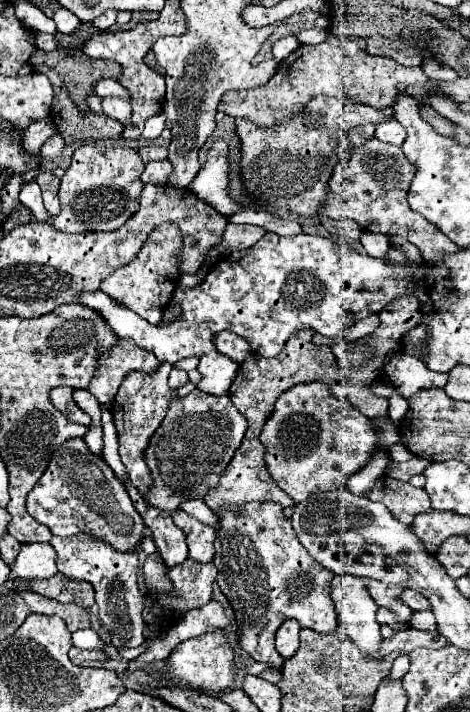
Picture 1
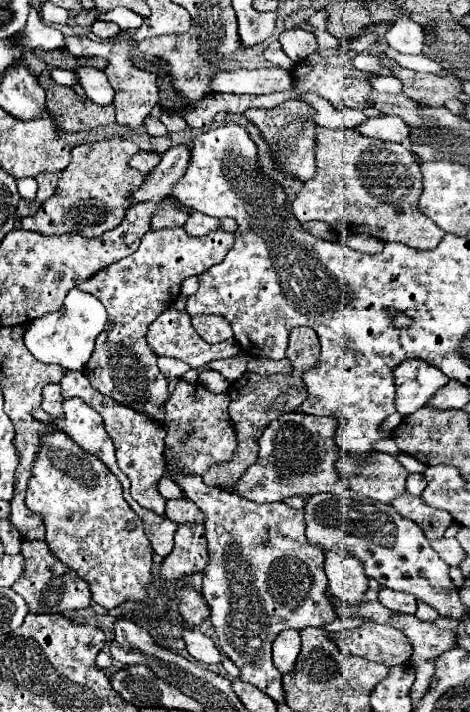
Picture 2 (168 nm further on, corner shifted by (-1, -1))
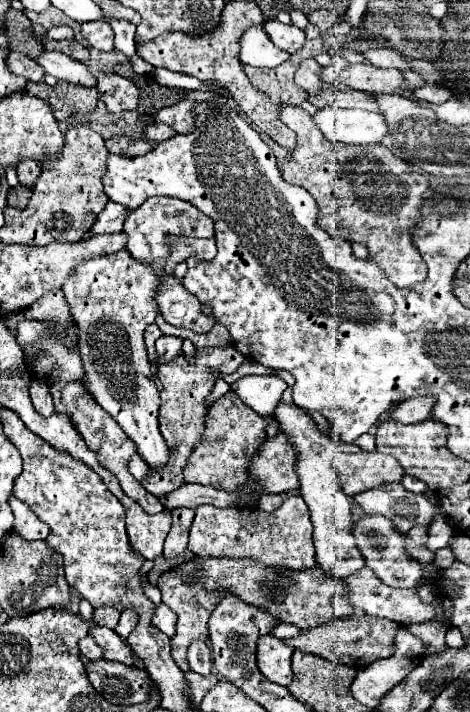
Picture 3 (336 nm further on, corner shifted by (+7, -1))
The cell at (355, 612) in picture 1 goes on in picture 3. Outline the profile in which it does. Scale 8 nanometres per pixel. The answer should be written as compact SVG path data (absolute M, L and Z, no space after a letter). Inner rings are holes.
M280 401L274 409L274 419L278 421L280 431L286 435L288 443L296 451L296 473L300 479L300 495L308 505L310 519L314 525L314 545L316 545L316 563L324 569L328 577L348 577L350 573L362 569L364 555L356 547L356 539L352 535L352 499L340 491L340 483L336 483L336 471L332 461L340 455L338 443L324 435L314 419L300 409L298 405L288 405Z

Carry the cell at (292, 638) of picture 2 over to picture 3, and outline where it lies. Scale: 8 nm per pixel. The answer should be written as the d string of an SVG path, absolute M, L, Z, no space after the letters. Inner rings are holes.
M262 635L256 647L256 663L258 663L260 673L268 681L288 687L294 677L290 669L292 653L294 649L288 647L282 639L276 639L272 635Z

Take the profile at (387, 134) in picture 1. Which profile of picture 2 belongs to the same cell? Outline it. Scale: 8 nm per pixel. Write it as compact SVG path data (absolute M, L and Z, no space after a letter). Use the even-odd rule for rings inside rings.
M382 115L382 117L366 119L366 121L358 127L358 133L368 135L368 137L376 137L376 139L382 139L382 141L402 143L402 141L408 137L410 127L408 127L400 117Z

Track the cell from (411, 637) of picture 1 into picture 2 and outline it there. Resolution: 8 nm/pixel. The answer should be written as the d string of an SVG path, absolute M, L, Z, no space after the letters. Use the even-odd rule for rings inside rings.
M362 625L358 629L334 633L332 637L344 653L360 655L388 667L402 665L412 655L412 643L408 643L408 637L400 629L388 625Z

